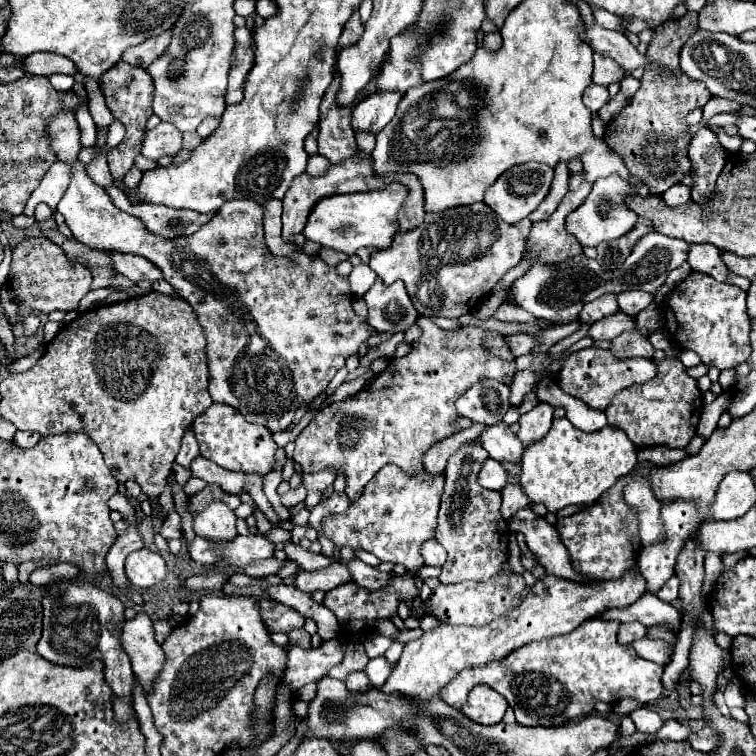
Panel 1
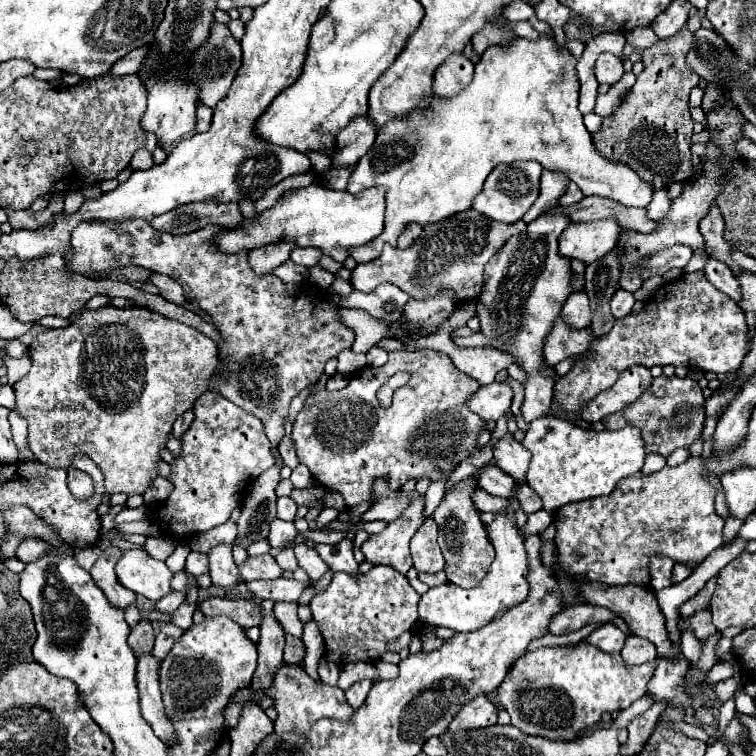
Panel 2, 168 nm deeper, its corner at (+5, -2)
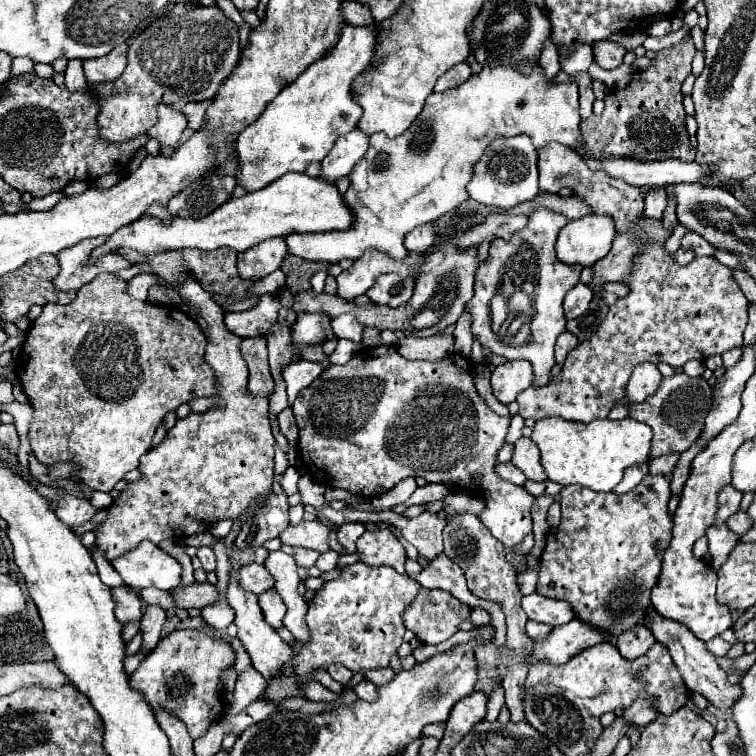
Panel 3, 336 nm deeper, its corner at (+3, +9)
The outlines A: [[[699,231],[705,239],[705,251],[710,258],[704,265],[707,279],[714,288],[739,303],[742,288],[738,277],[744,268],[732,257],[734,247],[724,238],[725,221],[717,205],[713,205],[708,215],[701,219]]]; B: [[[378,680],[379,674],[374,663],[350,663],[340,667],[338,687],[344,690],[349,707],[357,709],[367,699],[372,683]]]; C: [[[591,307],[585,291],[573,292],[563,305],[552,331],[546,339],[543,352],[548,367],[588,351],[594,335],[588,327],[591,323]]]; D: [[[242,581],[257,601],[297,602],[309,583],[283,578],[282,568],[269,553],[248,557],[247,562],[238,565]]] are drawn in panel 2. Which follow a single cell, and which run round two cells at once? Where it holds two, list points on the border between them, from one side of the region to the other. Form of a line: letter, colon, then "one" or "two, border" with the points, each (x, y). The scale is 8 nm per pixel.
A: two, border (710, 259), (713, 258), (721, 261), (737, 277)
B: two, border (371, 683), (366, 678), (363, 678), (353, 683), (344, 691)
C: two, border (560, 316), (562, 321), (570, 328), (587, 329)
D: two, border (280, 577), (253, 579), (247, 583)

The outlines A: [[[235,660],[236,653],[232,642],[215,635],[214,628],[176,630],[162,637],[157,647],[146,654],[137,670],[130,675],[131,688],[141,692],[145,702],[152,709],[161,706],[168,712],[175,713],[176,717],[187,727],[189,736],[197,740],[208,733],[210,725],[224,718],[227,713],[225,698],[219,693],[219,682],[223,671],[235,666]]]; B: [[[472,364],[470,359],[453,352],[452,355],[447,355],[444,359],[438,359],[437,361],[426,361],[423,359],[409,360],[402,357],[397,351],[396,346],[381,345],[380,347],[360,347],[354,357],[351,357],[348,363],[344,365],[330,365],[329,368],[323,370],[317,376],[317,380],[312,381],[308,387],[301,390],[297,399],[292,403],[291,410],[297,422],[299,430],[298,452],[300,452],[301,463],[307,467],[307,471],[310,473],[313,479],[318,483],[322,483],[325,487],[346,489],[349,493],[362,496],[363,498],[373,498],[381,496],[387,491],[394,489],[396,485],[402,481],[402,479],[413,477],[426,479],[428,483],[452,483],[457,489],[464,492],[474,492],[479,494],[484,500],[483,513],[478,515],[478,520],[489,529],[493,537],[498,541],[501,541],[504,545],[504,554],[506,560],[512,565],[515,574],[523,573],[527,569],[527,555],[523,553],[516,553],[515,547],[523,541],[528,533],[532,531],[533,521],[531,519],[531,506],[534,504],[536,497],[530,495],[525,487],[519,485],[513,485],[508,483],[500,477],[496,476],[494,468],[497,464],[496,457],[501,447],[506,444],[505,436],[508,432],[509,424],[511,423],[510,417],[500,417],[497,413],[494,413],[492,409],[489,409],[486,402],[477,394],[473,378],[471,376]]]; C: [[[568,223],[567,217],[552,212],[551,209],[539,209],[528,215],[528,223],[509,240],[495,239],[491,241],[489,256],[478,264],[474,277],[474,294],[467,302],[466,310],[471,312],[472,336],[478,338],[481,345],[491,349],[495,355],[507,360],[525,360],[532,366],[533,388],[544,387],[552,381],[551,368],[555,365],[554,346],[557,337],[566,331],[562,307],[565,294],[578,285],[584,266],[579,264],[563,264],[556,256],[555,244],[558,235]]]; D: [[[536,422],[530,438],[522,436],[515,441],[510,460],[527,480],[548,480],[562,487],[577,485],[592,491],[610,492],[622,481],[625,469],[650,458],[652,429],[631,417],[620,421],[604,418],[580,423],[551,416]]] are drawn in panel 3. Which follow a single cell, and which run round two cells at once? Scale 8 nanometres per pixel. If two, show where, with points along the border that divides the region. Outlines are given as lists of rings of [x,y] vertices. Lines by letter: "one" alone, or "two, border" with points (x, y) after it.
A: one
B: one
C: one
D: two, border (531, 438), (538, 448), (540, 465), (547, 479)

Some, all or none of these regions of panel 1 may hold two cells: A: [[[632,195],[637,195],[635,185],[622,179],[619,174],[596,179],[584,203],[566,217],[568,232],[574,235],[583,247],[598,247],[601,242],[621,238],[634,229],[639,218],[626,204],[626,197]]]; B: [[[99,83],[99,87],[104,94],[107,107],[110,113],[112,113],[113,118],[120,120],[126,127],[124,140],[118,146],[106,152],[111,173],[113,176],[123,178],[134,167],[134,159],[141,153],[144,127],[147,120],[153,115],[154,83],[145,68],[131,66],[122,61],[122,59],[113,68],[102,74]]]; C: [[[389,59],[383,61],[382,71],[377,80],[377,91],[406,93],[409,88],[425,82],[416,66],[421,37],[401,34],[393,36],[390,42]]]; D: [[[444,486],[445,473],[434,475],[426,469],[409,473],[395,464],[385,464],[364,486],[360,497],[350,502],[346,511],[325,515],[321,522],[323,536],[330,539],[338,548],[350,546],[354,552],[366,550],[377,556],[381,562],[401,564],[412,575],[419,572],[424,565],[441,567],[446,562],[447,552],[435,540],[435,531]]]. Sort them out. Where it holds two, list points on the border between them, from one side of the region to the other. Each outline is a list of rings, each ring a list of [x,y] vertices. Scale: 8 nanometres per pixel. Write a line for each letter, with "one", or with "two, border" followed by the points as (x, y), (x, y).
A: one
B: one
C: one
D: two, border (434, 539), (427, 540), (421, 546), (420, 553), (425, 564)

